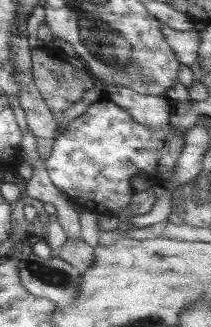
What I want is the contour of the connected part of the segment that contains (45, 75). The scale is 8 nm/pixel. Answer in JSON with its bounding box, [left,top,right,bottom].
[32,46,94,116]

